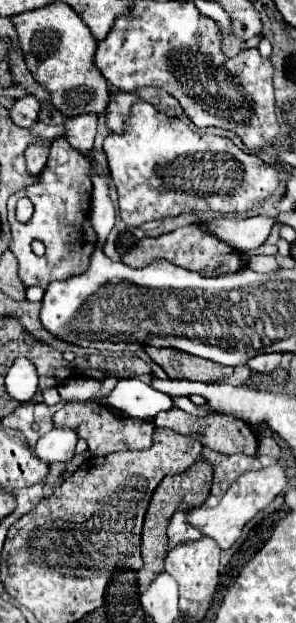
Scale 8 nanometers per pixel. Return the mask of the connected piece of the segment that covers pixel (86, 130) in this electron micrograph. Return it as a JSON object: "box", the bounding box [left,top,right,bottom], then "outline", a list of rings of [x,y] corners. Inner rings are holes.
{"box":[64,114,98,154],"outline":[[[88,114],[88,116],[78,116],[78,118],[70,118],[64,124],[64,138],[84,154],[84,150],[94,146],[94,134],[96,134],[96,122],[98,116],[96,114]]]}

